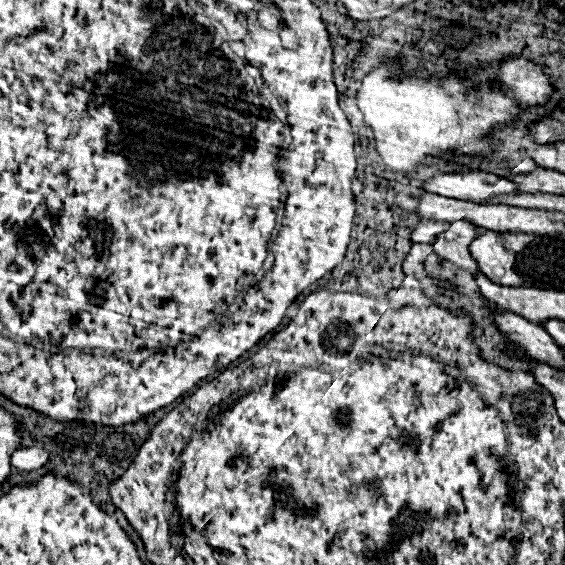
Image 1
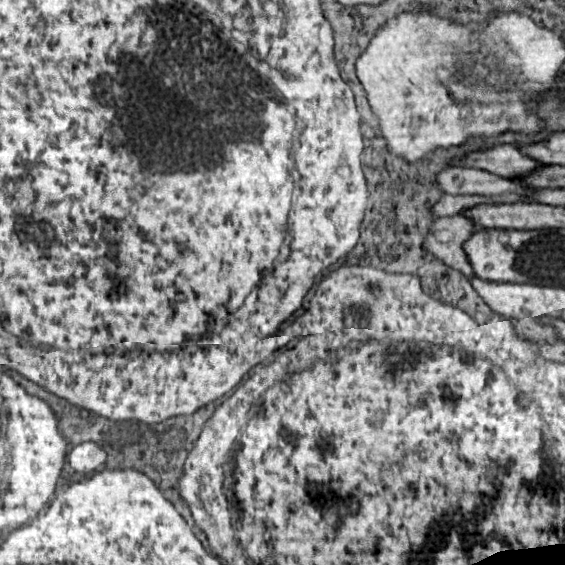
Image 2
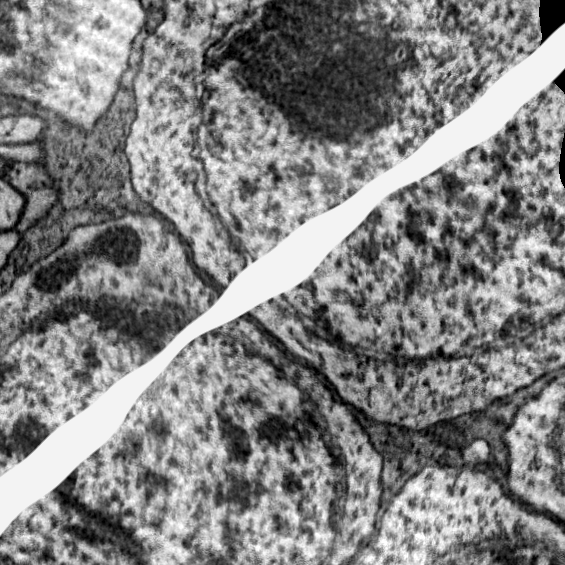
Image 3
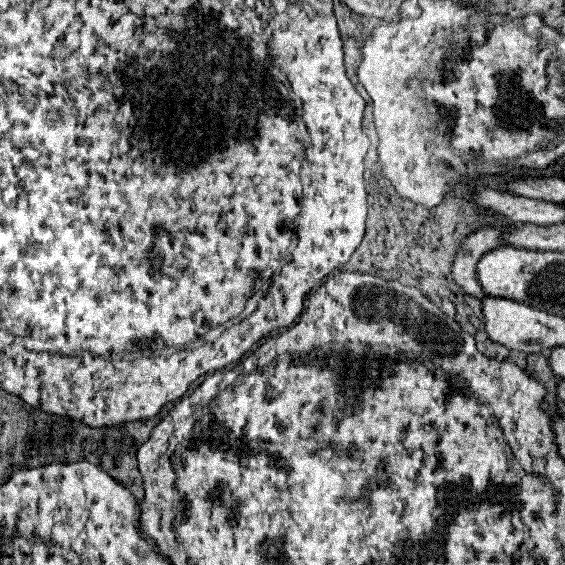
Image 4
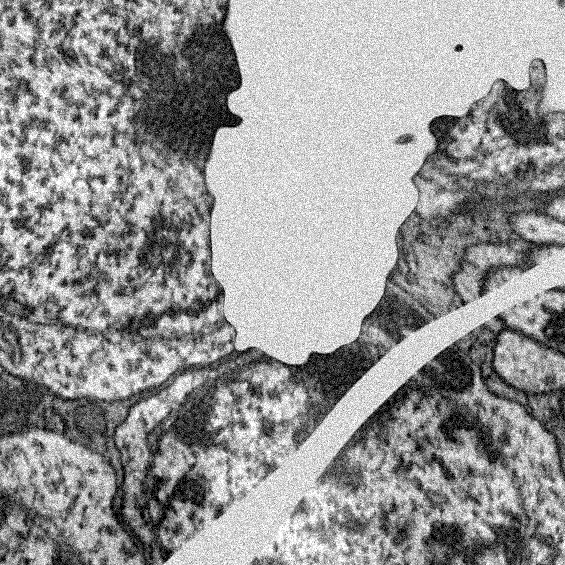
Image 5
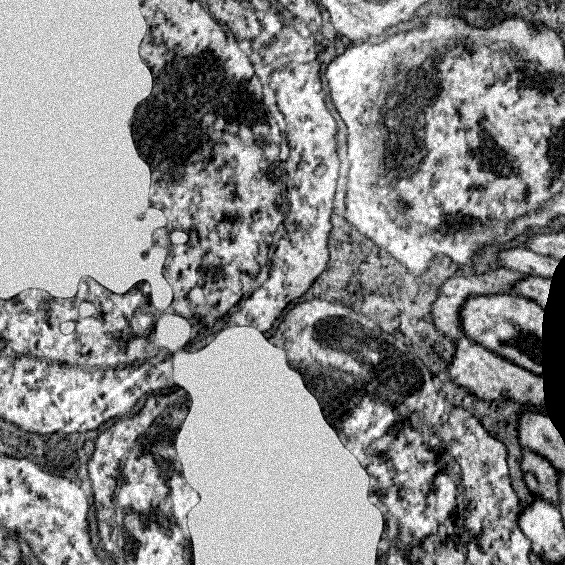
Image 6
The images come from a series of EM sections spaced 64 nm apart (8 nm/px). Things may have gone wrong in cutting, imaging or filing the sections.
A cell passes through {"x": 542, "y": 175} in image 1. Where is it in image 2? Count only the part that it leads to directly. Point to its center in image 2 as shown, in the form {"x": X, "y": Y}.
{"x": 551, "y": 178}

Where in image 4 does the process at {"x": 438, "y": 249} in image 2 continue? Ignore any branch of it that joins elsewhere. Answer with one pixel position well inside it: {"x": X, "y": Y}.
{"x": 465, "y": 268}

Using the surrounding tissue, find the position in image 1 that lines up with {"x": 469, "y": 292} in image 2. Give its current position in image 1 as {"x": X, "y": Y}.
{"x": 476, "y": 294}

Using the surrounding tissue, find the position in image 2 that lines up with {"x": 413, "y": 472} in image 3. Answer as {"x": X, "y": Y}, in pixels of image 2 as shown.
{"x": 151, "y": 473}

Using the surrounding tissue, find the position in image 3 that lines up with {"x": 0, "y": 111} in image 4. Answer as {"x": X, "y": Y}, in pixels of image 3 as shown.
{"x": 534, "y": 116}

